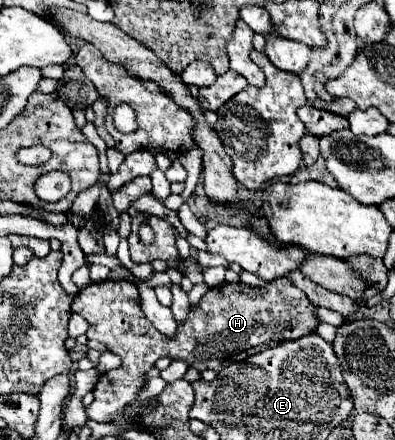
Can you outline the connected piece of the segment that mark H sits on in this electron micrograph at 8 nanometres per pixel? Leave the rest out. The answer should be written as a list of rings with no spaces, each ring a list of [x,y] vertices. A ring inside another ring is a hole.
[[[279,277],[265,285],[265,289],[253,289],[243,283],[223,283],[209,289],[199,305],[187,313],[187,319],[177,325],[173,337],[165,337],[143,317],[139,307],[139,289],[131,281],[101,281],[91,283],[79,291],[75,305],[71,307],[87,323],[89,339],[101,341],[111,353],[123,359],[123,365],[103,373],[95,385],[95,401],[85,409],[91,421],[111,423],[127,405],[135,405],[135,413],[142,413],[153,403],[154,398],[137,405],[135,397],[141,383],[141,373],[149,371],[159,357],[171,357],[185,361],[189,367],[205,371],[209,367],[219,367],[229,355],[241,353],[255,345],[271,345],[273,341],[299,339],[309,335],[317,327],[317,317],[313,315],[313,305],[307,295],[297,289],[287,277]]]

